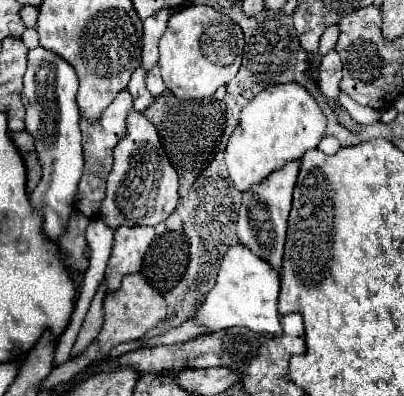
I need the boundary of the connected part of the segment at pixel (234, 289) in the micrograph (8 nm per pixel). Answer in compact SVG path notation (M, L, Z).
M240 243L230 247L222 259L222 267L218 271L214 289L208 293L206 301L202 303L202 309L198 311L198 317L192 321L188 341L198 335L228 327L246 327L258 335L270 335L270 337L280 335L282 333L280 313L276 309L278 293L280 293L280 275L264 259L258 259L250 249L246 249Z

